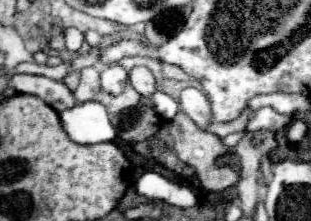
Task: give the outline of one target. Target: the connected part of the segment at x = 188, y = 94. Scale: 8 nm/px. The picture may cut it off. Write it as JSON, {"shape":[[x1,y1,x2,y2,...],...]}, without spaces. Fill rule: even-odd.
{"shape":[[185,88,181,92,181,102,179,102,181,110,201,128,207,130,209,124,215,122,213,112,211,112,211,102,207,100,207,96,197,90,197,88]]}

